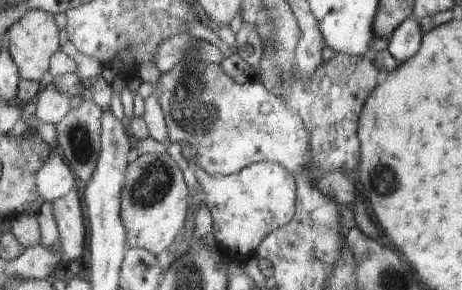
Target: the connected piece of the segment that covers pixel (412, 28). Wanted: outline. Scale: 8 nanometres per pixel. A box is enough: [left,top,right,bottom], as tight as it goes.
[388,16,421,65]

